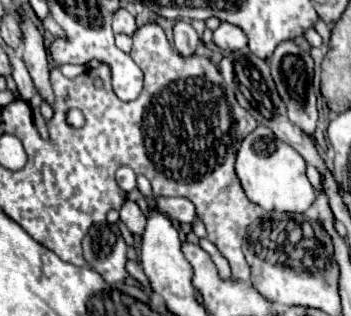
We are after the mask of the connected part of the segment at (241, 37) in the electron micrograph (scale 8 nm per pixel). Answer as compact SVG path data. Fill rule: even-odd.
M220 22L214 30L214 44L222 50L242 50L246 46L246 34L228 22Z

